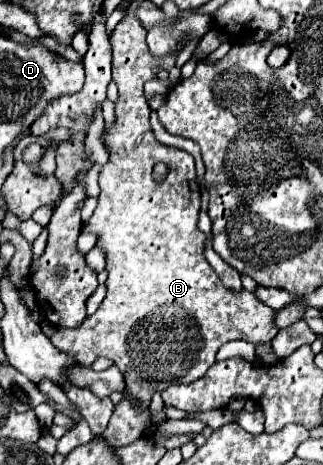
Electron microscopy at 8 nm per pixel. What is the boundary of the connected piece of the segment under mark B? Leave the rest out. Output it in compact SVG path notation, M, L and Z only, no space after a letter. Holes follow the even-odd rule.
M126 16L112 32L112 48L114 48L112 78L114 78L114 82L118 84L116 124L114 124L112 128L104 130L104 136L102 136L102 142L104 142L104 144L108 146L108 150L110 150L110 158L108 158L108 162L104 164L104 168L100 170L100 188L102 188L102 192L100 192L100 196L98 196L98 206L96 206L92 218L90 218L82 228L82 230L86 230L86 232L94 232L94 234L100 234L100 236L102 236L102 238L98 240L98 246L106 252L106 258L108 258L108 264L106 264L106 270L108 270L108 274L110 274L108 280L106 280L108 294L106 294L104 302L100 304L100 308L96 310L96 314L88 316L82 326L78 326L76 330L60 330L60 328L58 328L56 334L50 338L52 344L54 344L58 350L64 350L66 354L76 356L78 364L82 364L82 366L90 366L98 356L106 356L106 358L114 360L116 366L120 368L120 372L124 374L124 378L126 378L126 396L124 396L122 402L116 406L116 410L114 410L114 414L112 414L112 418L110 418L110 426L106 428L106 434L104 434L104 440L106 440L110 446L128 446L128 444L132 444L134 440L146 436L146 432L150 430L150 428L148 428L148 426L150 426L150 418L146 416L146 412L138 414L136 408L134 408L134 404L144 404L144 406L148 406L154 392L162 392L162 390L166 390L166 388L172 386L172 384L190 384L190 382L196 382L198 378L202 378L202 376L206 374L206 370L216 362L216 352L218 352L218 348L220 348L222 344L226 344L226 342L230 342L230 340L244 340L244 342L252 342L252 344L264 344L264 342L270 342L270 340L278 334L278 326L274 324L274 320L276 320L276 310L270 308L270 306L266 306L264 302L260 302L260 300L258 300L254 294L250 294L248 290L240 290L240 292L226 290L226 286L222 284L222 280L216 276L216 272L210 268L210 264L208 264L206 258L204 258L204 240L206 240L206 236L204 236L204 232L200 232L198 226L196 226L196 222L198 222L198 212L200 212L200 186L198 186L198 180L196 180L194 158L192 158L188 152L184 152L184 150L164 146L164 144L160 144L160 142L154 138L152 128L150 128L150 122L148 122L150 108L148 108L148 102L146 102L146 96L144 96L144 82L148 82L150 78L156 78L156 72L158 72L160 68L166 68L166 70L174 68L178 54L176 54L176 50L174 50L172 54L168 54L168 56L164 56L164 58L152 56L152 54L148 52L146 33L146 29L142 28L142 24L140 24L134 16ZM158 162L162 162L162 164L168 166L168 176L166 176L162 182L156 182L156 180L152 178L152 170L154 170L154 166L156 166Z

